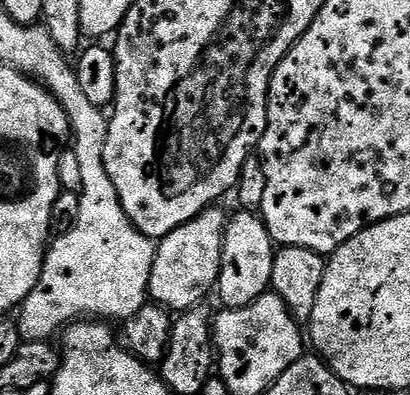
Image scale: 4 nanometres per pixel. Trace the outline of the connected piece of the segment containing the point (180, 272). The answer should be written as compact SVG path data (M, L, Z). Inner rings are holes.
M219 206L207 208L197 218L185 222L185 226L158 241L149 278L149 296L154 303L178 314L202 305L210 292L212 295L219 282L221 250L229 219L228 213L223 213L221 209Z

